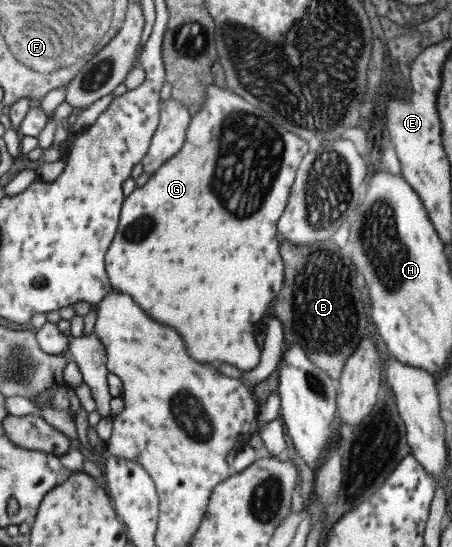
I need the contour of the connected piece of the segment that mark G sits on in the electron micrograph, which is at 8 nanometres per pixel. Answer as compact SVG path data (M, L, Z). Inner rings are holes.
M206 86L204 89L205 101L202 102L202 106L197 114L195 114L190 120L185 142L183 146L180 148L178 153L175 153L174 156L171 157L170 160L165 161L152 175L150 175L149 180L142 187L136 188L130 195L125 197L124 203L121 207L121 212L119 215L119 224L116 236L111 241L110 247L108 248L107 254L105 255L105 270L107 271L107 276L109 277L109 282L111 283L112 288L116 288L119 292L130 295L154 321L158 321L161 324L166 324L167 326L174 327L178 333L180 333L180 337L184 337L184 343L186 343L186 349L188 349L188 355L195 359L198 362L222 362L225 364L234 365L242 372L254 369L260 361L261 358L261 350L258 348L256 344L256 339L254 336L258 333L259 328L261 326L261 321L263 319L264 312L269 308L271 302L275 299L284 283L284 262L279 252L279 231L277 227L277 221L279 217L282 215L282 209L286 207L286 199L288 199L288 195L290 195L290 187L294 185L294 177L296 177L296 171L298 171L298 165L300 165L300 161L302 161L302 157L304 157L304 153L308 151L308 143L304 141L304 139L300 139L298 135L294 135L294 133L288 133L286 129L280 129L280 125L276 125L272 119L268 119L268 115L266 115L266 121L262 121L262 111L258 109L258 107L254 107L248 103L243 97L234 94L232 91L226 89L224 91L223 87L216 86Z

